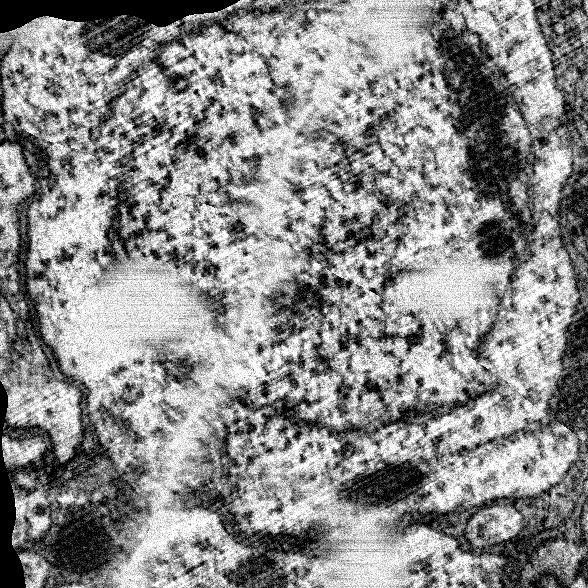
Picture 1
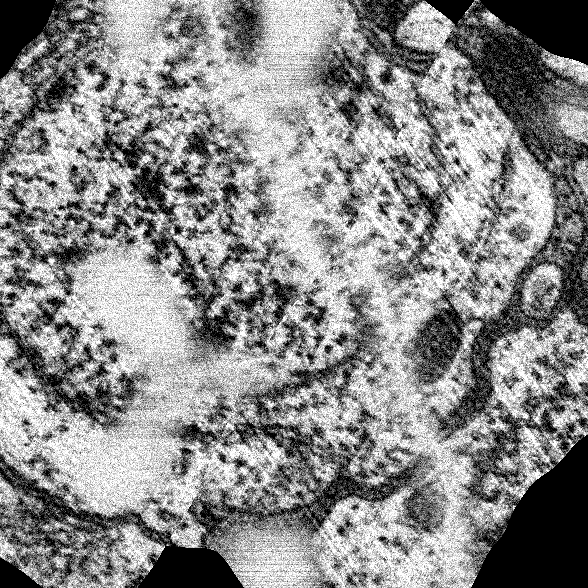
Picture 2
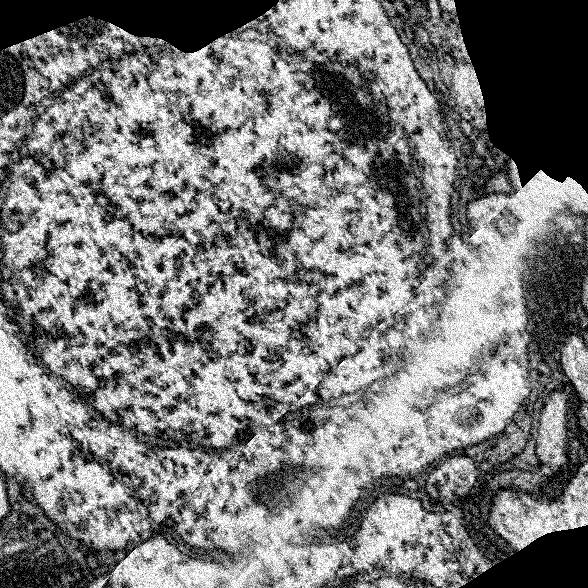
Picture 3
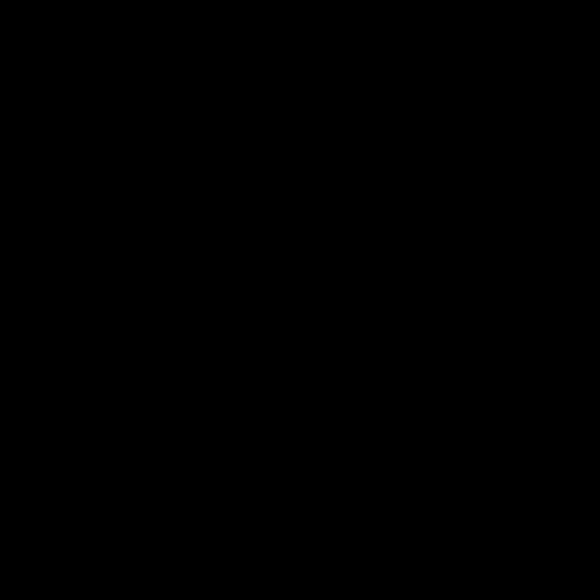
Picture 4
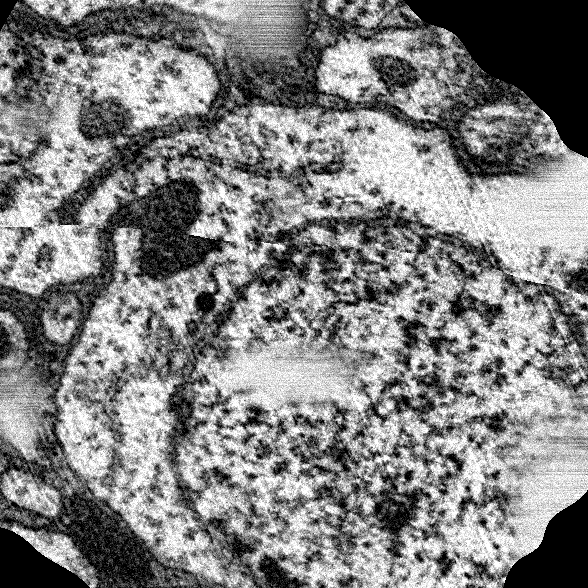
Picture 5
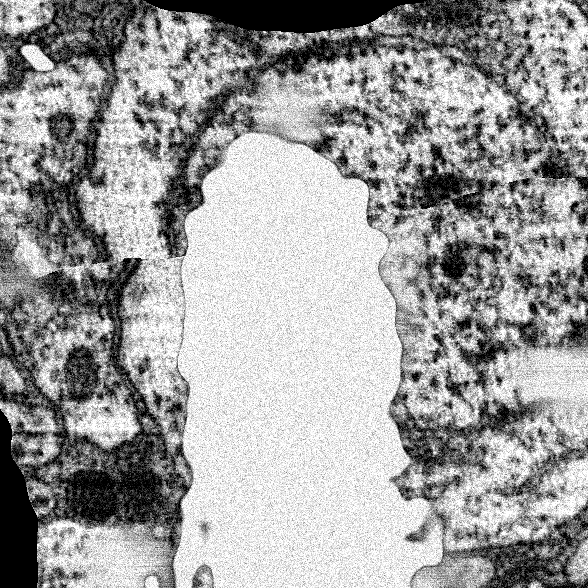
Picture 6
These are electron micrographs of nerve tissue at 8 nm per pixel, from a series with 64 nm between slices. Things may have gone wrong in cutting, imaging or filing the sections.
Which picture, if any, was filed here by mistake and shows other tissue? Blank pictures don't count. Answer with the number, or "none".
none

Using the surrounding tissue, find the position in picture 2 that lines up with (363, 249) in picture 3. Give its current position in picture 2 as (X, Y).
(323, 131)

